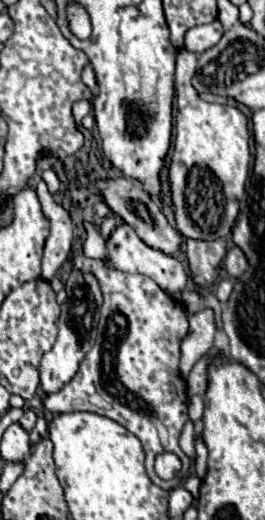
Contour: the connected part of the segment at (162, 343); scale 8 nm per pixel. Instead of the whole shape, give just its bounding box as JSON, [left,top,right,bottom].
[44,255,194,491]

